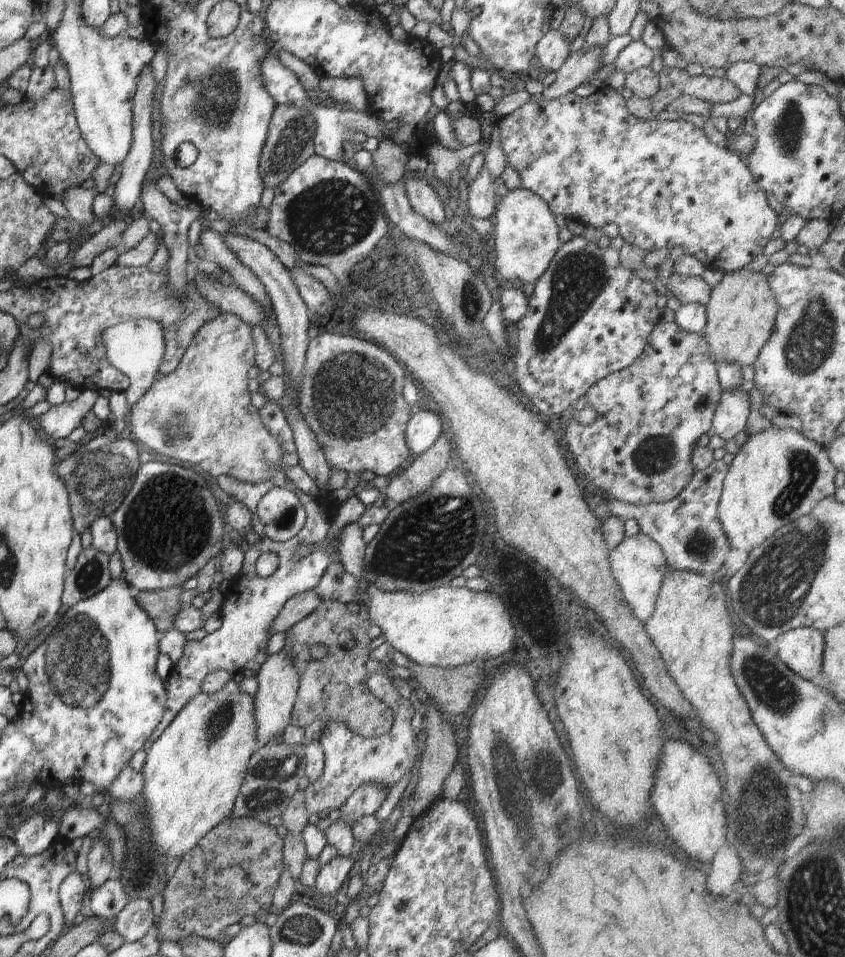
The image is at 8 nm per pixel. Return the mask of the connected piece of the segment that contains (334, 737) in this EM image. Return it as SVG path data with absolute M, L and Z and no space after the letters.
M404 700L404 710L394 708L394 724L390 730L377 737L364 738L354 733L344 723L328 720L319 738L325 754L323 773L316 782L310 783L304 790L305 803L310 815L316 813L324 815L342 808L354 790L366 783L376 783L390 791L395 782L408 774L418 754L417 739L410 723L417 706L417 700Z

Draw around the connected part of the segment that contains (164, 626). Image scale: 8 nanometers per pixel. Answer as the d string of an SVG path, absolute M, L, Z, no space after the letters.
M182 585L157 591L140 591L135 597L136 602L147 612L155 622L160 634L173 628L173 620L180 612L180 594Z

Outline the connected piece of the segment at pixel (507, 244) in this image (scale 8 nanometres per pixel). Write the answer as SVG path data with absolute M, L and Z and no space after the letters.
M527 189L509 190L506 196L498 199L492 221L492 231L496 233L491 245L492 267L499 282L504 286L522 287L536 284L562 246L560 228L546 202Z

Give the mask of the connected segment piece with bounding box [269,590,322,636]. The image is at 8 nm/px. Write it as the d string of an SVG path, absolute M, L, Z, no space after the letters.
M304 591L286 601L278 616L272 621L269 631L272 634L286 632L303 618L313 617L315 610L319 607L322 599L316 591Z

